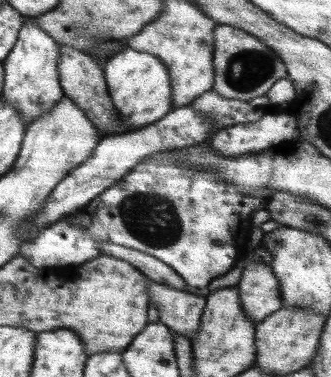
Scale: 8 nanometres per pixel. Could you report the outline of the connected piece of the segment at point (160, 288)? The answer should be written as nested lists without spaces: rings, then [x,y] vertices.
[[[150,281],[147,291],[151,293],[151,303],[157,305],[161,323],[191,341],[202,325],[202,315],[206,308],[206,298],[196,293],[179,291],[163,283]]]

